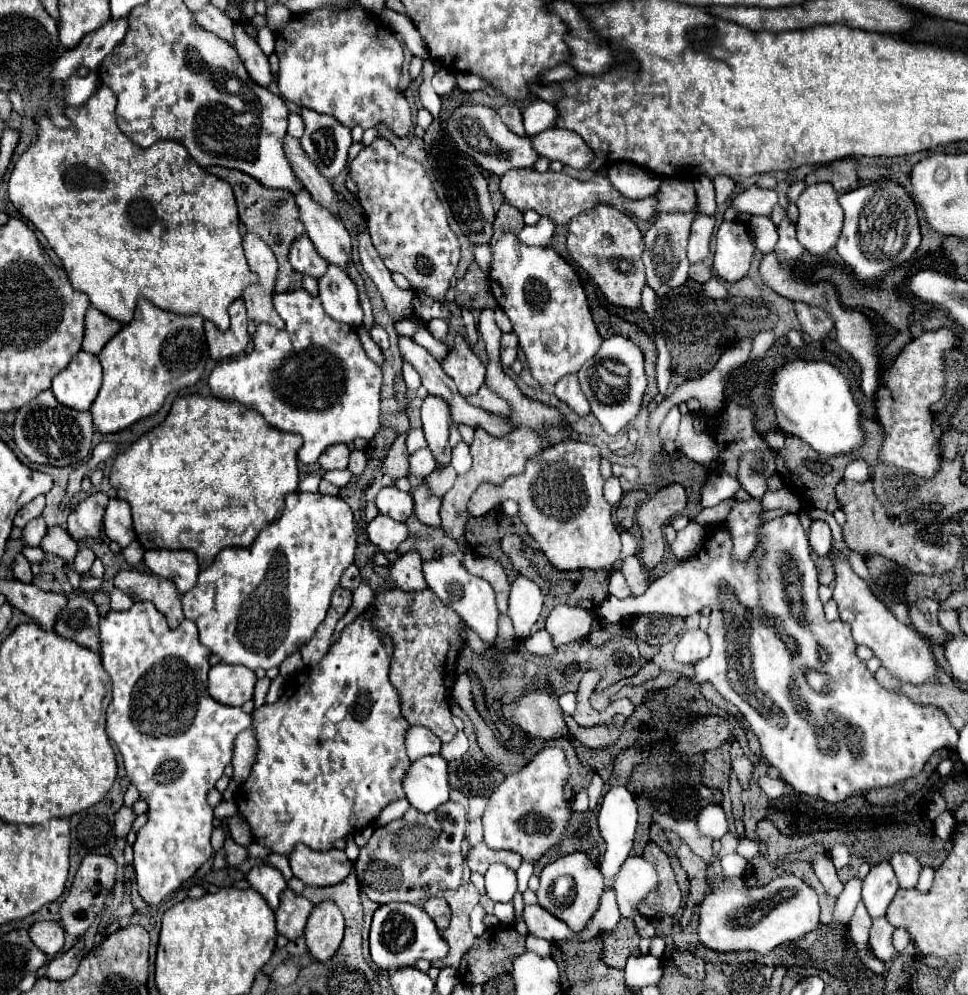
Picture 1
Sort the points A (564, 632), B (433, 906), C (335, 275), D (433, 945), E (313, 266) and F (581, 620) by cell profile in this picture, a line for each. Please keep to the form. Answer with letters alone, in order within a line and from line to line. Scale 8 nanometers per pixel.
A F
B
C
D
E

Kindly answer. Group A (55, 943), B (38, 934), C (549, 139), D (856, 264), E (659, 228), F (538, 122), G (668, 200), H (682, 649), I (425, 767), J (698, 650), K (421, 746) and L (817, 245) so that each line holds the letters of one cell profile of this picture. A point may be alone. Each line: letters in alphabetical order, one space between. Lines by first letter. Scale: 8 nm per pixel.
A B
C
D
E
F
G
H J
I
K
L

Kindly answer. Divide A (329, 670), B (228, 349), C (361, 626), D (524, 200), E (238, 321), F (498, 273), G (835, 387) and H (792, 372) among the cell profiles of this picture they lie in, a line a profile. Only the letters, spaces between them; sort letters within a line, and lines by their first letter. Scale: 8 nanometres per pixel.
A C
B E
D
F
G H

